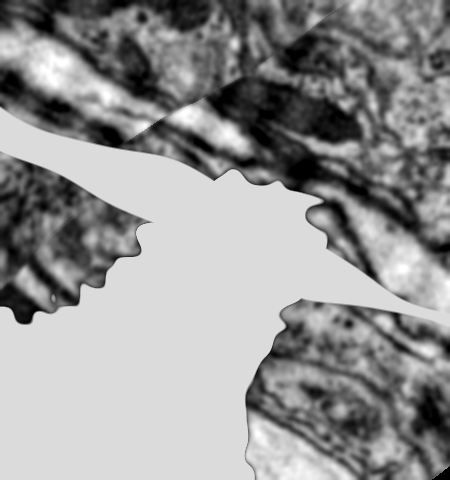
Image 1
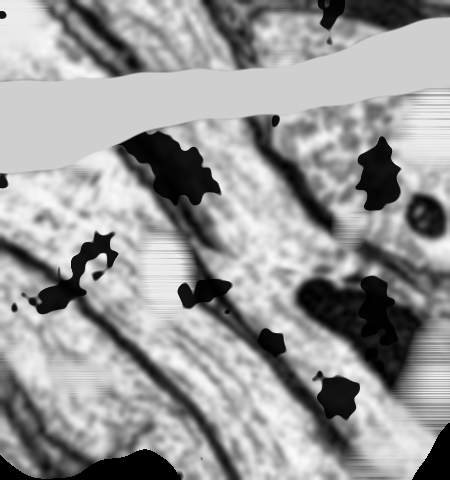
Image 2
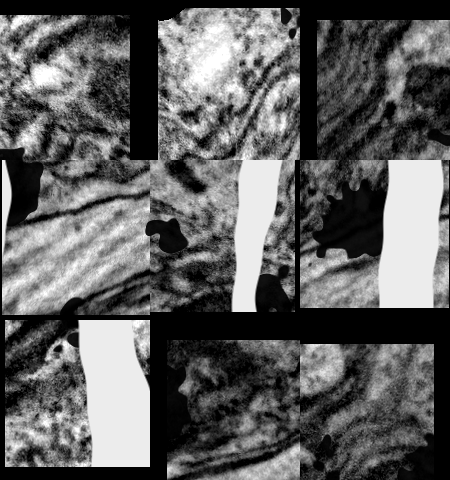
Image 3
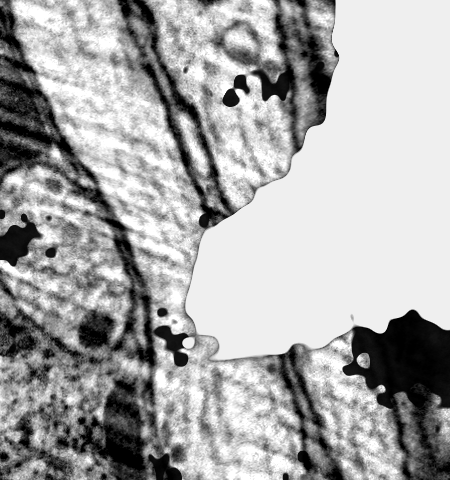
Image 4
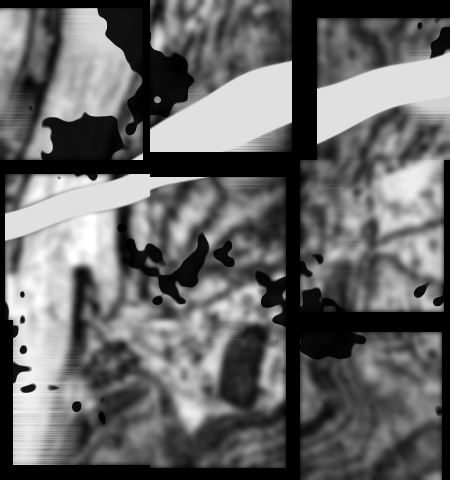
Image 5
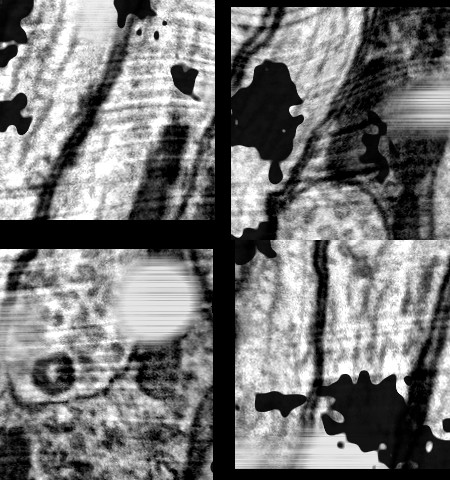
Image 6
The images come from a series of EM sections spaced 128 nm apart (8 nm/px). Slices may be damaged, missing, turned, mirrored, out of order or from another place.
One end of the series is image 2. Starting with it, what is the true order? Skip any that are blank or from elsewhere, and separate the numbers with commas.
2, 6, 4, 1, 3, 5

